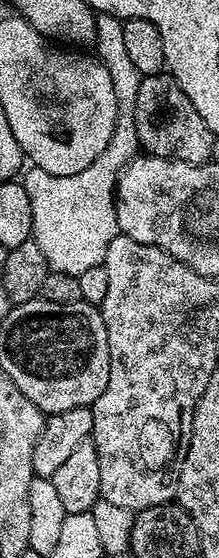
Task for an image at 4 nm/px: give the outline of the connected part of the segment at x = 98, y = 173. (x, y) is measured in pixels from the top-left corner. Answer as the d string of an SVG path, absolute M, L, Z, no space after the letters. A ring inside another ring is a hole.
M97 16L97 38L95 55L104 62L111 74L111 86L115 86L118 115L115 130L111 134L108 152L99 154L99 158L87 170L79 174L56 176L47 174L47 170L30 167L24 173L23 183L27 198L31 198L33 211L32 240L43 250L50 269L63 274L78 276L83 270L102 267L105 263L107 246L119 234L117 226L117 177L122 168L139 152L135 122L132 113L135 106L135 94L139 90L141 75L135 70L131 58L125 49L123 26L116 16Z

